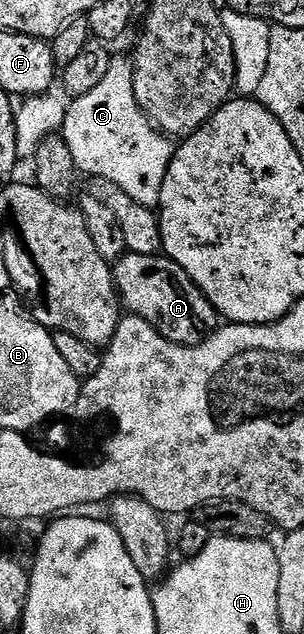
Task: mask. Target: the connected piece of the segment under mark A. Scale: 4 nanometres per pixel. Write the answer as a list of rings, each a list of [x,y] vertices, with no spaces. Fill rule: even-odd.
[[[160,253],[158,255],[123,256],[114,264],[115,289],[122,306],[130,314],[140,315],[161,337],[182,347],[192,347],[208,342],[211,334],[221,324],[221,316],[215,306],[207,300],[205,293],[174,261]]]

